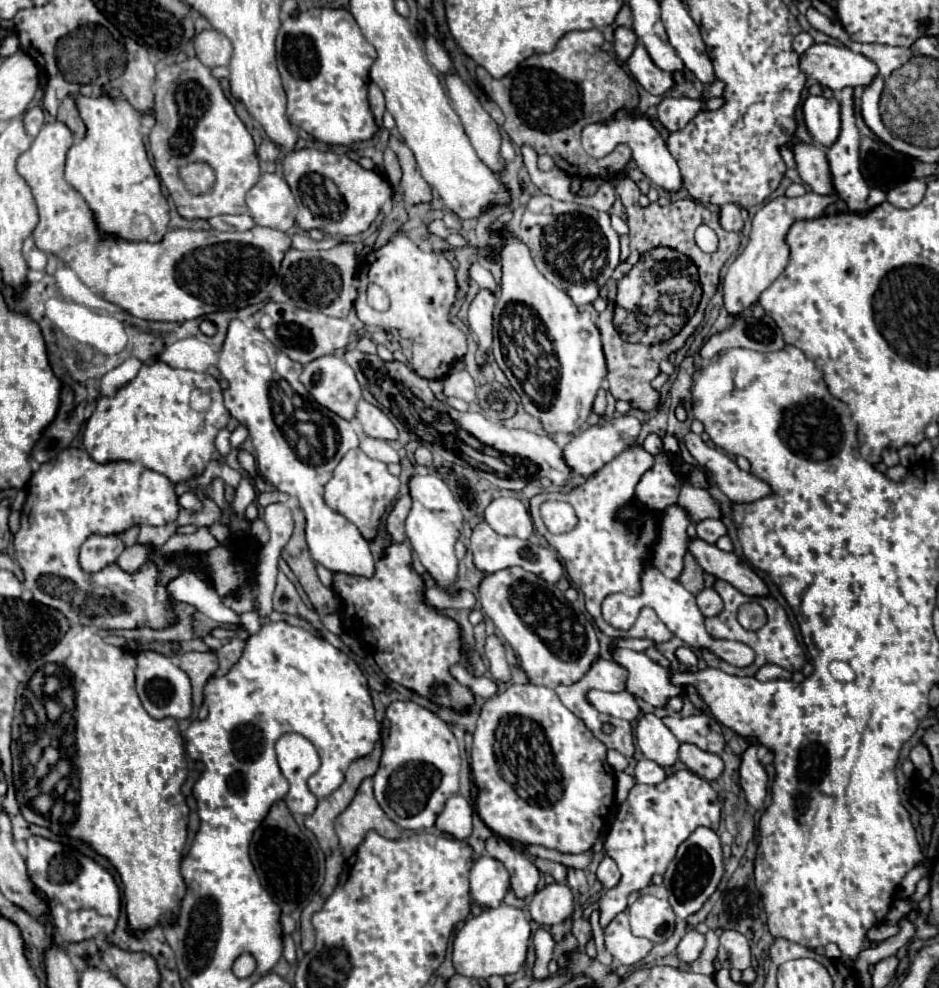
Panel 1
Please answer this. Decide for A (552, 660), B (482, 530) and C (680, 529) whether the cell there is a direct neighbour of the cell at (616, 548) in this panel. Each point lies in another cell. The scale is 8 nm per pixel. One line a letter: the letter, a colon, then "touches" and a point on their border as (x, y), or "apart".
A: touches (591, 618)
B: touches (556, 554)
C: touches (655, 540)

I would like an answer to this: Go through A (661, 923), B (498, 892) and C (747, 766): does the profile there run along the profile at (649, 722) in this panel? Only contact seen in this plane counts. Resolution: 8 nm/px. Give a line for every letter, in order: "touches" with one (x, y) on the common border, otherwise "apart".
A: apart
B: apart
C: apart

